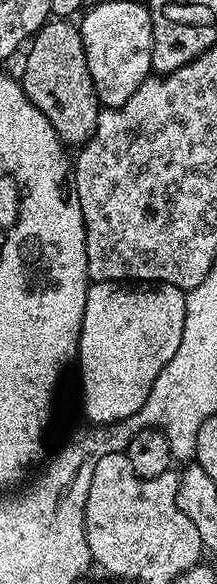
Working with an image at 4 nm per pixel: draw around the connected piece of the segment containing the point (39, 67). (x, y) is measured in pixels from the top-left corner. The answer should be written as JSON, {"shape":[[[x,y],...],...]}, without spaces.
{"shape":[[[66,18],[47,20],[29,41],[26,57],[28,67],[20,83],[32,106],[52,122],[53,131],[63,144],[85,144],[96,130],[100,105],[94,92],[92,74],[88,74],[88,58],[84,54],[79,25]]]}

